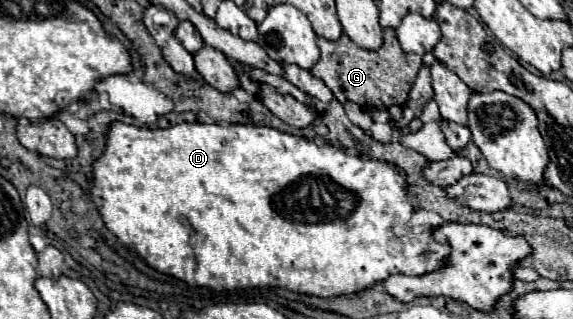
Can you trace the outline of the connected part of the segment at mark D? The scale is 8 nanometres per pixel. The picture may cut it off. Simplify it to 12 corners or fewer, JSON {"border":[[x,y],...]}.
{"border":[[111,123],[103,223],[215,291],[351,297],[451,249],[387,161]]}

